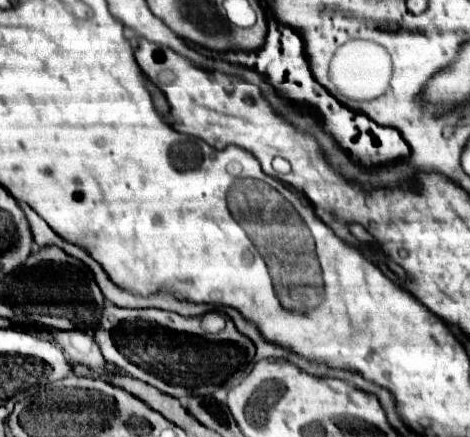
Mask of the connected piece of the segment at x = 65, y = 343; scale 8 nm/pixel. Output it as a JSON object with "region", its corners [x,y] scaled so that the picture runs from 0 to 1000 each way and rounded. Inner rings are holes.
{"region":[[[117,757],[117,780],[164,831],[177,831],[177,835],[198,840],[198,844],[228,840],[219,812],[215,812],[215,803],[194,767],[185,767],[177,757]]]}

